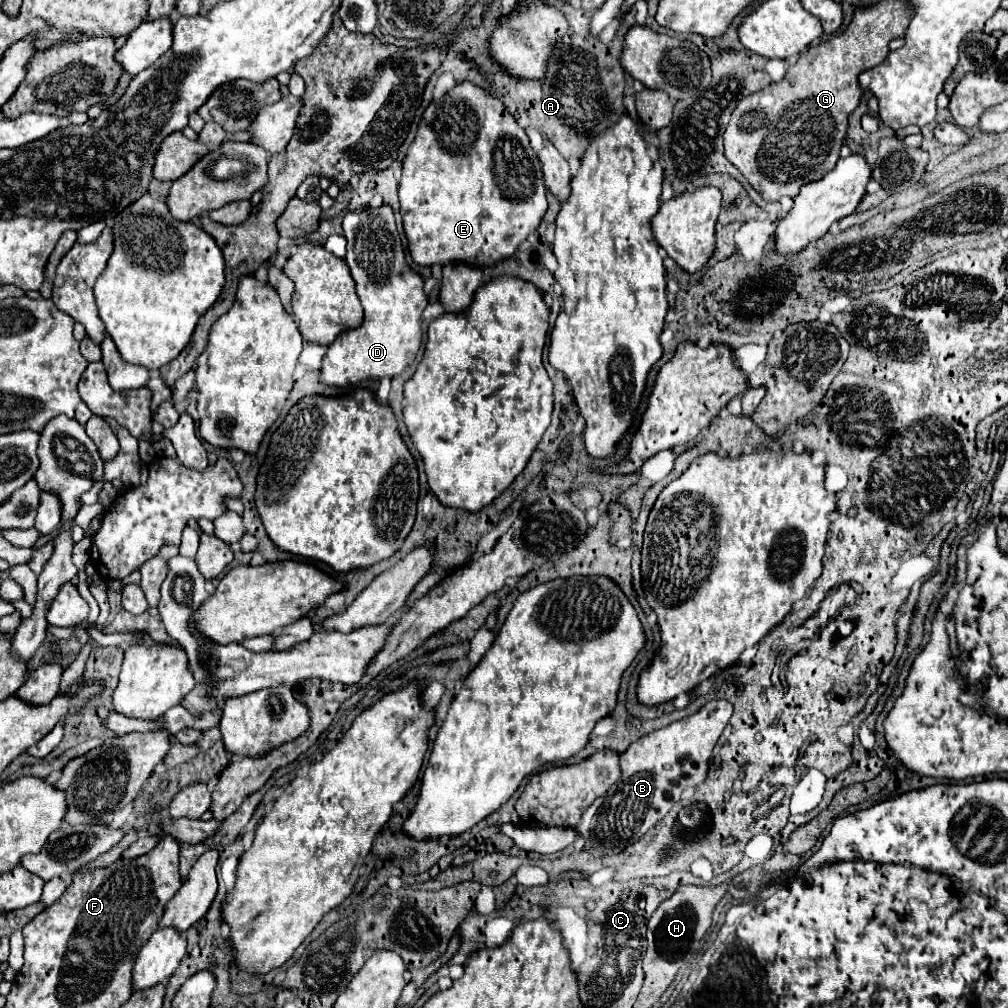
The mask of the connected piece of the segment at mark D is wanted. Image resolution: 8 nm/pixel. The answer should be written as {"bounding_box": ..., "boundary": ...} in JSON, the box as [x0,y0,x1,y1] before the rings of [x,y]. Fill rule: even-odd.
{"bounding_box":[320,205,428,387],"boundary":[[[390,205],[348,211],[342,227],[344,237],[348,239],[348,255],[344,261],[356,281],[356,293],[364,307],[364,321],[360,327],[340,333],[322,361],[320,381],[336,387],[346,387],[348,383],[356,385],[364,379],[400,375],[420,351],[420,315],[428,305],[422,277],[410,269],[404,259],[402,241]]]}

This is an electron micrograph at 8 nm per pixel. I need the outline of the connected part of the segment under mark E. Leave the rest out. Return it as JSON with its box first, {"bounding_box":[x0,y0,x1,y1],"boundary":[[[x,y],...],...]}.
{"bounding_box":[398,81,548,267],"boundary":[[[470,81],[456,83],[440,101],[426,107],[416,139],[406,153],[398,197],[408,249],[418,265],[466,261],[468,265],[488,267],[514,255],[518,245],[538,229],[548,209],[540,159],[532,151],[526,131],[516,125],[500,97]]]}

